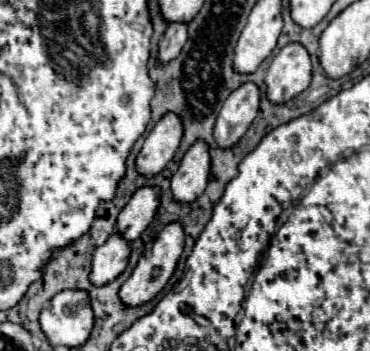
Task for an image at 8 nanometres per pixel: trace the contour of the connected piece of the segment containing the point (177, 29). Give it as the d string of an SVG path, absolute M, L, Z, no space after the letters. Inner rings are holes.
M169 23L165 35L159 41L159 61L167 63L181 53L181 47L187 41L187 25L185 23Z

